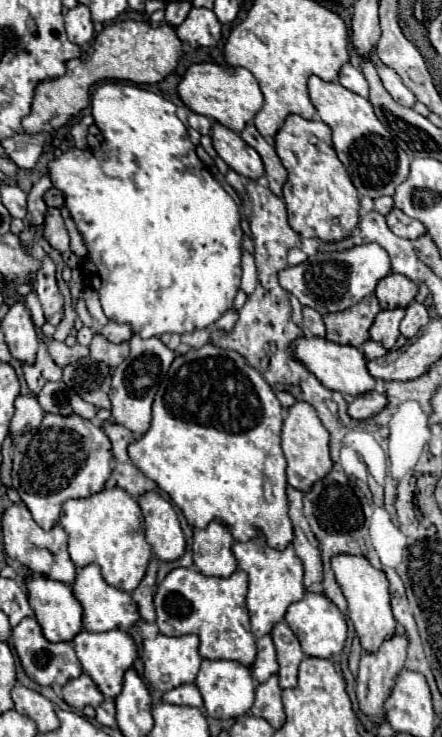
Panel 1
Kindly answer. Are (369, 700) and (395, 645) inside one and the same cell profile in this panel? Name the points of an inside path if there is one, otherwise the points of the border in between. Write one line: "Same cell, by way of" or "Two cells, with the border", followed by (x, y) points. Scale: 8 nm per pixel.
Same cell, by way of (379, 674), (390, 671)

